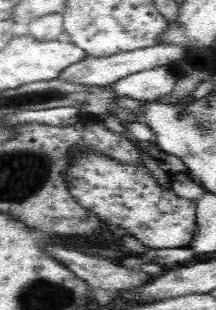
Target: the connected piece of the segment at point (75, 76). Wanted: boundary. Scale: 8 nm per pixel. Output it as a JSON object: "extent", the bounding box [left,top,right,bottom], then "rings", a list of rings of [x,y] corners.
{"extent":[56,44,187,88],"rings":[[[157,44],[147,48],[117,53],[108,57],[94,57],[89,55],[79,62],[74,62],[67,66],[67,68],[64,68],[56,78],[66,80],[67,82],[106,88],[116,80],[125,78],[125,76],[129,76],[130,74],[135,74],[135,72],[151,70],[156,66],[169,66],[169,64],[173,64],[177,59],[184,57],[185,54],[187,54],[187,50],[184,46]]]}

